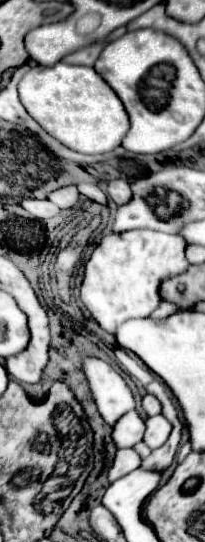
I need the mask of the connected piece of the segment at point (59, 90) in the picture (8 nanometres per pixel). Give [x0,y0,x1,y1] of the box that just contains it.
[19,62,129,154]

